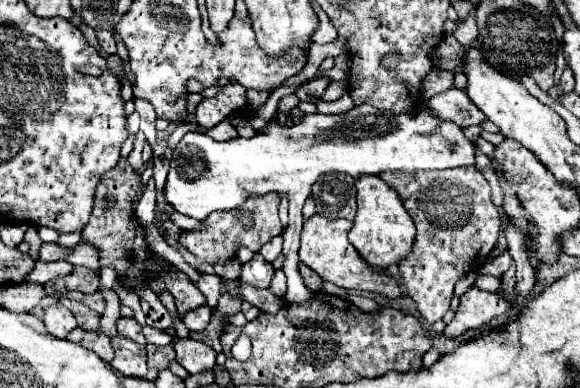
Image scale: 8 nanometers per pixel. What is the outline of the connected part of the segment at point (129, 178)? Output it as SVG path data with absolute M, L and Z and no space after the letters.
M121 158L113 170L101 176L101 182L95 192L95 206L93 206L89 224L81 232L81 242L89 242L95 246L95 250L99 252L99 262L101 262L99 268L111 266L125 288L137 290L145 286L151 276L161 276L167 290L173 294L177 302L179 314L185 314L187 310L203 306L205 298L199 292L199 288L189 280L189 276L183 274L177 266L169 264L167 260L161 260L155 252L151 252L149 242L145 238L145 230L137 222L137 216L133 214L133 204L135 204L133 198L139 190L141 190L141 178L135 174L127 158Z

